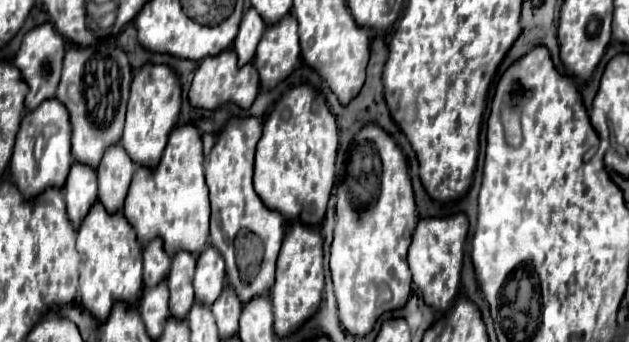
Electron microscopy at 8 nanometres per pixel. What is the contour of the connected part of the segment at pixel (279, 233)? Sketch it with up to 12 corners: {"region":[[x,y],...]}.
{"region":[[262,121],[206,161],[210,243],[242,303],[270,291],[286,223],[252,185]]}

